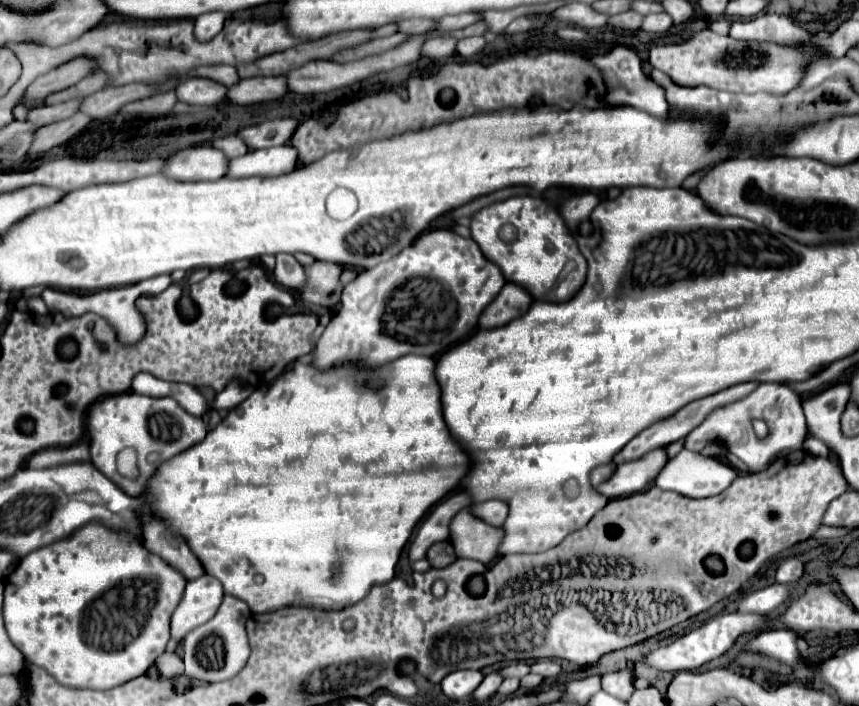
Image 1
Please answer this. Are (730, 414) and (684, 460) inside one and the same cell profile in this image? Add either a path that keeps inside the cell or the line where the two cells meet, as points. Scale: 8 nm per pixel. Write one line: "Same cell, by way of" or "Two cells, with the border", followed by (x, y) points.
Two cells, with the border (684, 448), (694, 452), (701, 452), (710, 442), (717, 440), (728, 452), (737, 456), (748, 467), (748, 471)

